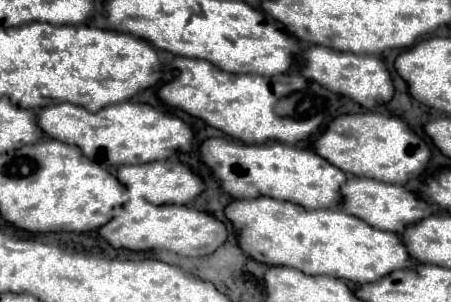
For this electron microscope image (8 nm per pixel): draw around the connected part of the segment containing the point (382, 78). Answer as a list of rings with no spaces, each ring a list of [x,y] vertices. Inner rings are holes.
[[[310,46],[306,48],[306,66],[302,66],[302,74],[306,74],[306,78],[314,78],[314,82],[322,82],[322,86],[326,86],[328,90],[348,96],[366,108],[386,104],[394,96],[392,74],[376,56],[358,56],[352,52],[338,52],[326,46]]]

